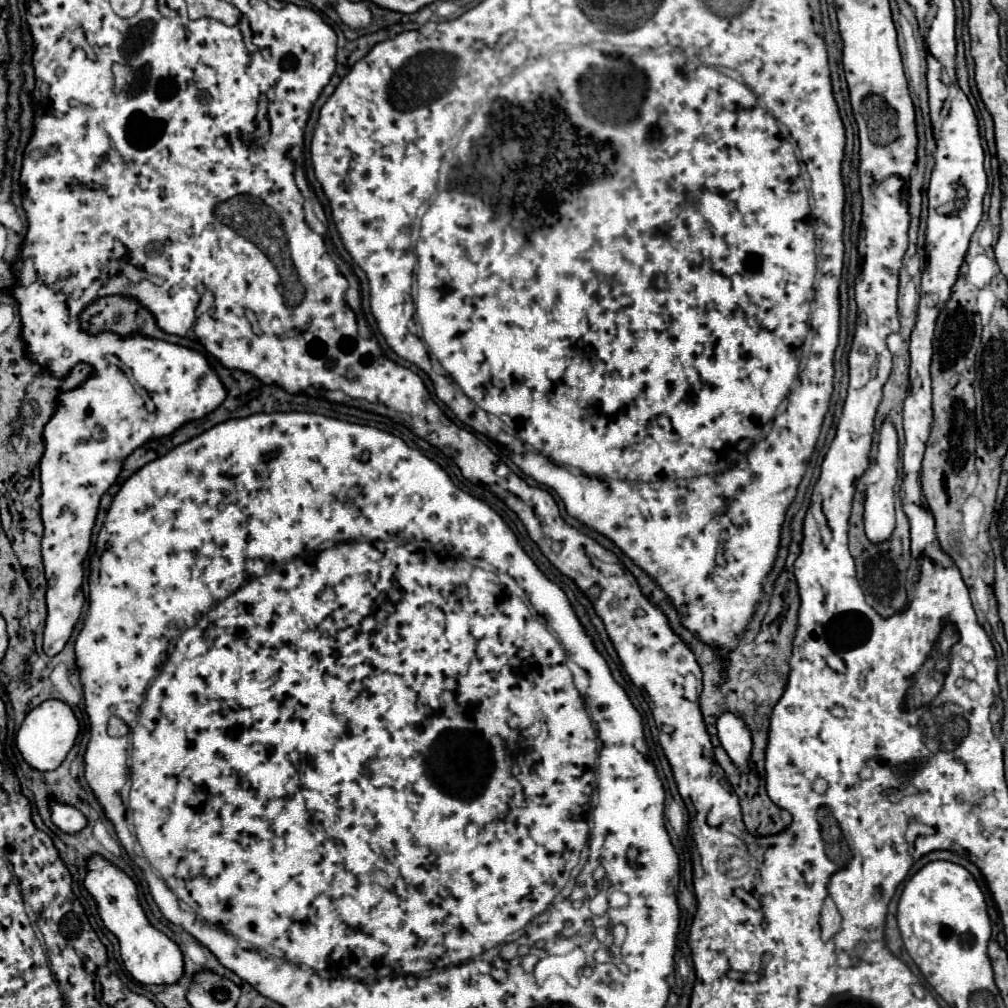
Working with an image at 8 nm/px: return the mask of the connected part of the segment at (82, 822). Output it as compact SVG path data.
M51 805L51 821L65 833L77 833L87 825L85 815L71 805Z

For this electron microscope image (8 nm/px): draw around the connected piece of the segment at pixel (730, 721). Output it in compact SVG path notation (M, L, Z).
M721 713L717 717L717 735L721 747L729 755L729 759L737 765L741 773L749 773L749 759L751 759L751 731L747 729L745 721L737 713Z

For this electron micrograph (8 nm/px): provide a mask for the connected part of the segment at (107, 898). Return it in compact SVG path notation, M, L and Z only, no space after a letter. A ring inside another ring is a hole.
M95 855L87 863L85 889L97 901L105 927L119 939L121 959L135 981L143 985L163 985L175 983L183 975L183 955L179 947L147 921L137 899L137 887L123 871L105 861L101 855Z

